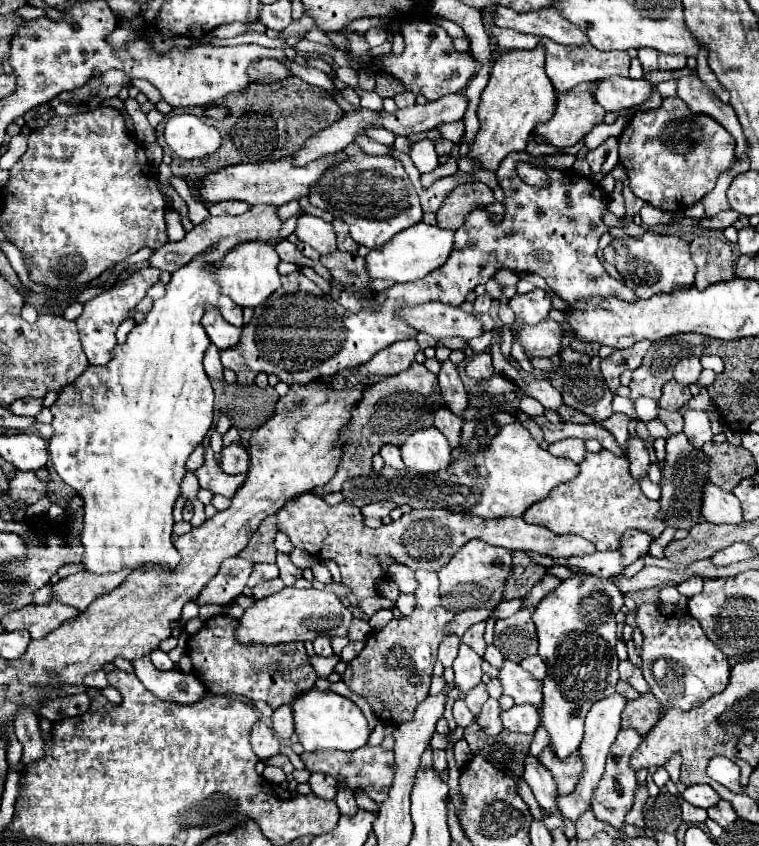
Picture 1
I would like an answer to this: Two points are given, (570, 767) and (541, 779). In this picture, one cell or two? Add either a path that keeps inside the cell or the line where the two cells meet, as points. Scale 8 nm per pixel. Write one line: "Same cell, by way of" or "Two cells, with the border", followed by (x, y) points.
Two cells, with the border (538, 758), (540, 765), (543, 765), (551, 773), (551, 776), (555, 779), (558, 795)

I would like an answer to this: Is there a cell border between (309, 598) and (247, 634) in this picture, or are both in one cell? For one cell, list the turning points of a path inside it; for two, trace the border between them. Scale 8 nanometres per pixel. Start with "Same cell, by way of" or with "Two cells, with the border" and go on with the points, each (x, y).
Same cell, by way of (280, 618)

